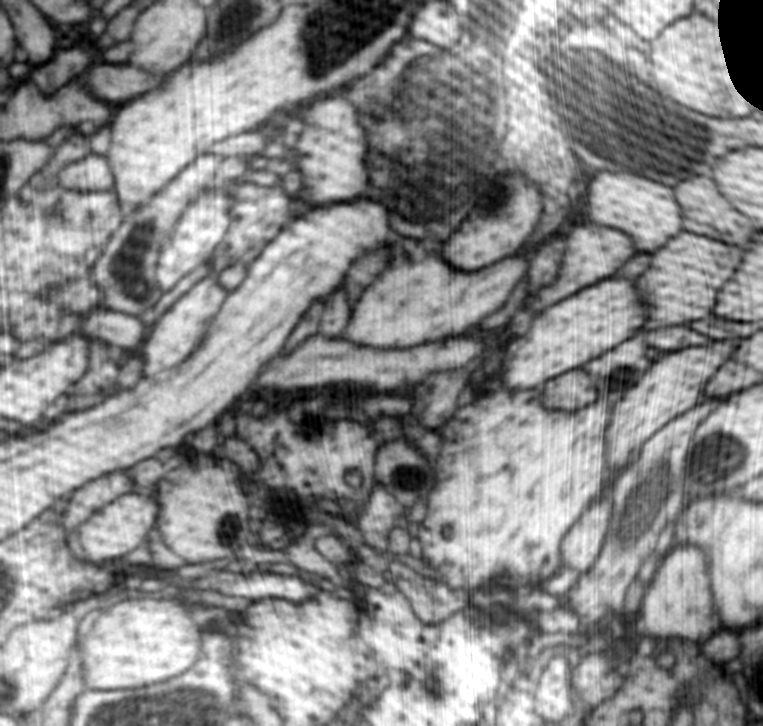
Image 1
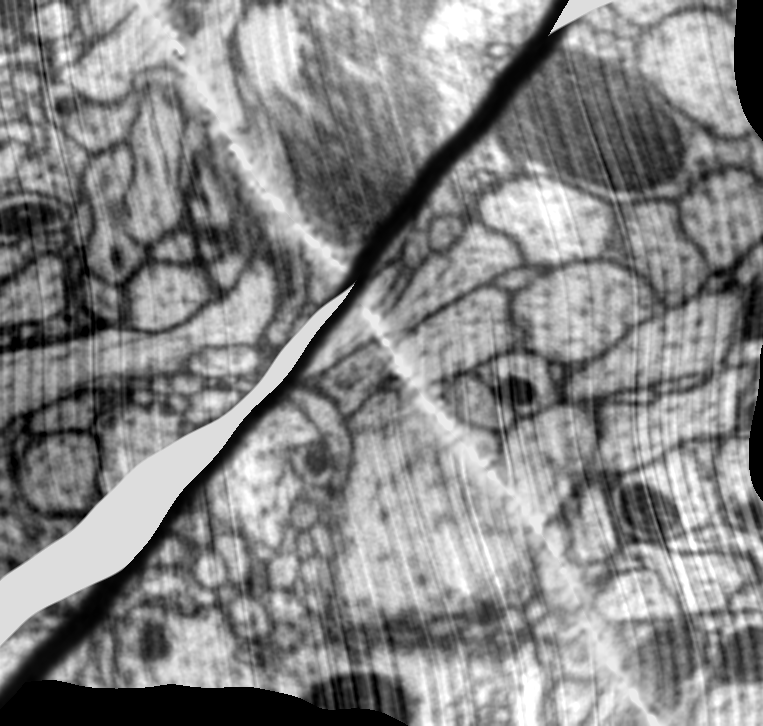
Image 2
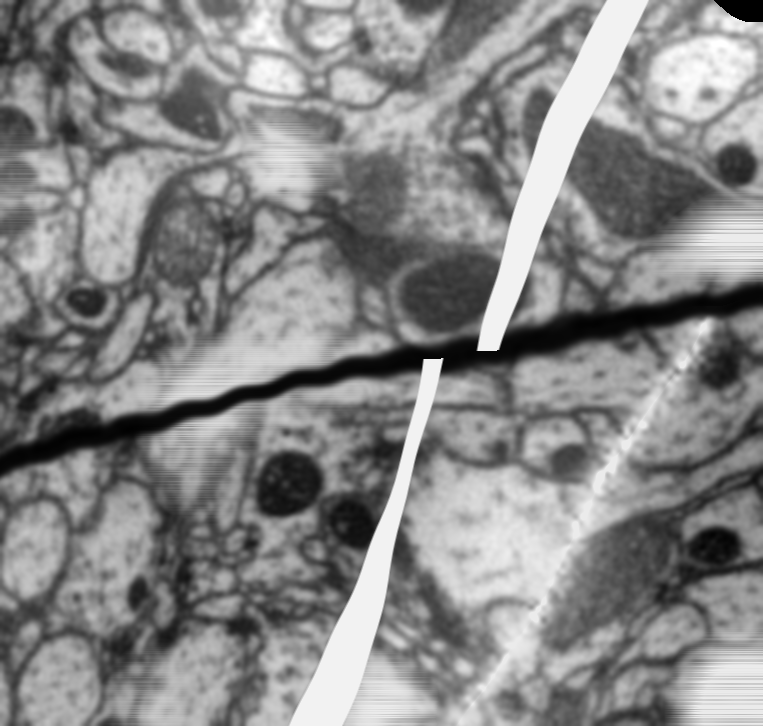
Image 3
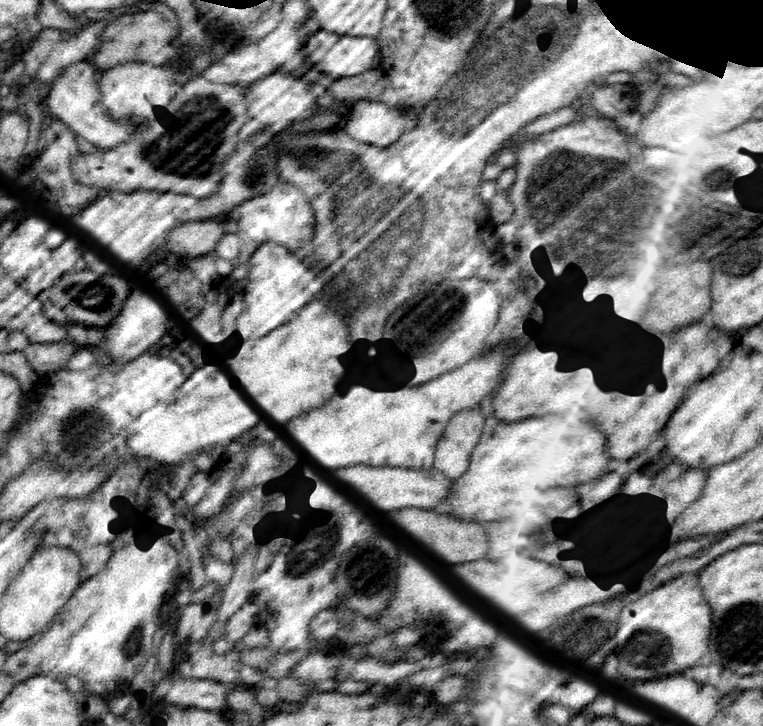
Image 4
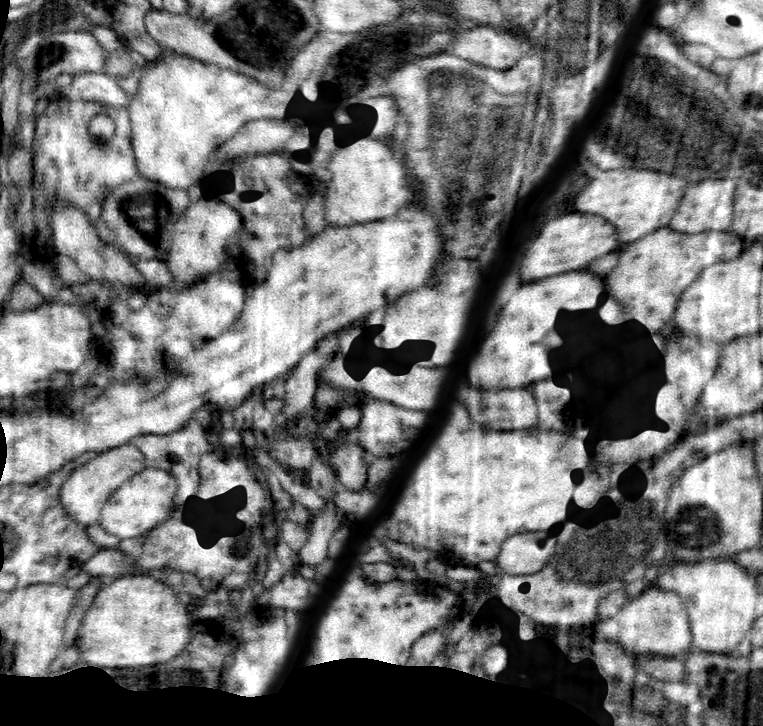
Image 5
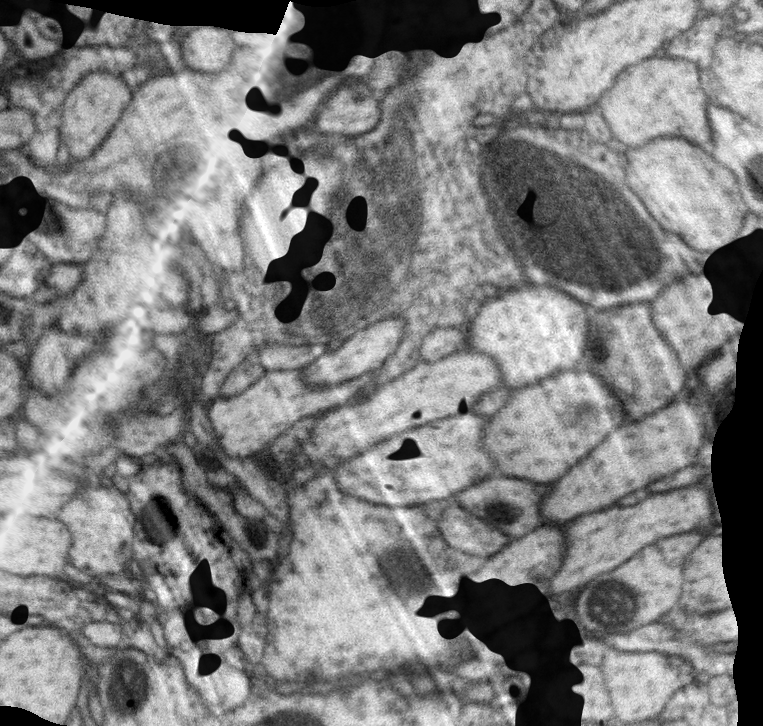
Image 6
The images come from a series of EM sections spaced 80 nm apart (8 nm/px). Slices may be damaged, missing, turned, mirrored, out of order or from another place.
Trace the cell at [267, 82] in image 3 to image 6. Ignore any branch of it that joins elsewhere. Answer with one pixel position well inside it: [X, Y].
[210, 49]

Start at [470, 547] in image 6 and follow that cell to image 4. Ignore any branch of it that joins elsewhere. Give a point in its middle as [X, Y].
[439, 536]

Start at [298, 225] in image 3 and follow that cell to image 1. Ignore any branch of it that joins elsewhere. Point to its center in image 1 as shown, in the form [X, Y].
[331, 153]

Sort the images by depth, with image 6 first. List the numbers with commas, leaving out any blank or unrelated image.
6, 2, 1, 5, 4, 3

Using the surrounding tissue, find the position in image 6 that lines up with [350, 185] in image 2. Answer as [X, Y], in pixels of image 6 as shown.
[328, 297]

